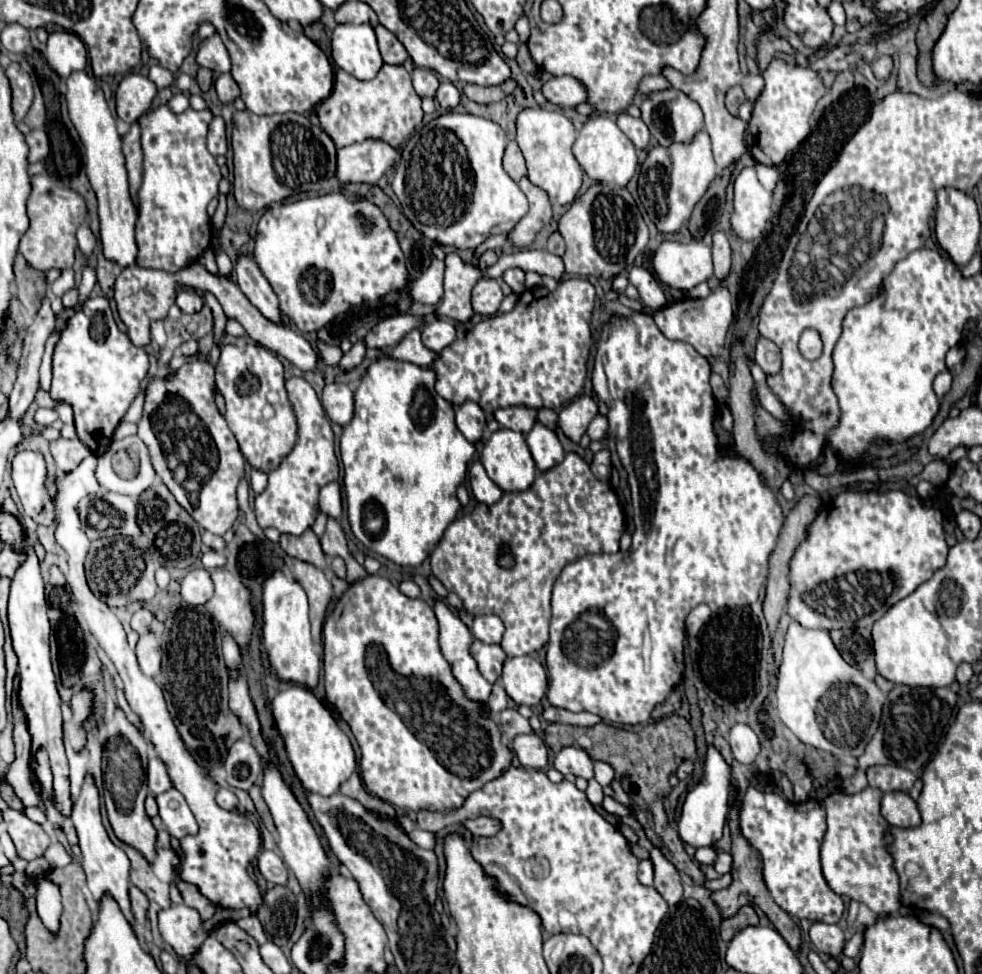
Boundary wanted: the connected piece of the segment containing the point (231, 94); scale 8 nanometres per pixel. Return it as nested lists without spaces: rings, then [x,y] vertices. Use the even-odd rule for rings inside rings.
[[[221,74],[215,80],[215,90],[217,90],[217,96],[221,102],[233,102],[239,96],[239,88],[231,74]]]

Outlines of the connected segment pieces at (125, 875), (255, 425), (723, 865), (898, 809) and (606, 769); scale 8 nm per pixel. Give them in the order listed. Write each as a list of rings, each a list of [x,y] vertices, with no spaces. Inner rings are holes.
[[[85,776],[79,800],[75,802],[73,812],[71,812],[71,820],[73,820],[77,834],[79,834],[79,846],[83,852],[83,870],[87,874],[87,886],[89,886],[95,902],[101,902],[103,896],[115,898],[121,912],[125,914],[125,918],[129,922],[133,922],[131,904],[129,904],[129,858],[107,836],[107,830],[101,822],[101,812],[99,812],[99,792],[97,792],[91,776]]]
[[[225,344],[215,368],[215,382],[227,402],[227,426],[239,442],[245,462],[265,474],[279,468],[297,442],[297,418],[287,396],[285,372],[279,358],[257,344]]]
[[[715,846],[715,852],[717,852],[717,860],[715,860],[715,864],[713,864],[715,872],[719,872],[719,874],[731,872],[731,864],[733,864],[731,854],[725,852],[725,850],[721,850],[721,848],[717,848],[717,846]]]
[[[885,792],[881,802],[881,814],[893,826],[909,828],[921,824],[917,804],[907,792]]]
[[[597,760],[597,762],[595,762],[595,780],[597,780],[601,786],[609,786],[613,778],[615,778],[613,766]]]

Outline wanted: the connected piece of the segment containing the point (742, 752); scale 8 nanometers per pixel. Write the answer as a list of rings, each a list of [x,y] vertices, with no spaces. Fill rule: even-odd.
[[[737,724],[731,728],[729,746],[733,750],[735,760],[741,764],[753,764],[759,756],[759,750],[761,750],[757,734],[745,724]]]

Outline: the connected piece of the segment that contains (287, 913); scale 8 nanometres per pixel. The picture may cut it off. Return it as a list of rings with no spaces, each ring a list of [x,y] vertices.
[[[273,886],[267,890],[257,918],[263,924],[263,930],[271,942],[285,946],[297,922],[297,900],[287,886]]]

